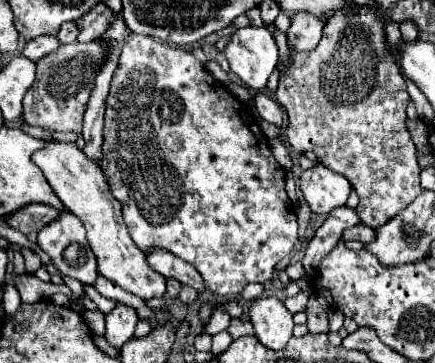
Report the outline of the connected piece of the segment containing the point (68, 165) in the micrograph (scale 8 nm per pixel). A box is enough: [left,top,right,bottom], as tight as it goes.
[33,142,165,300]

